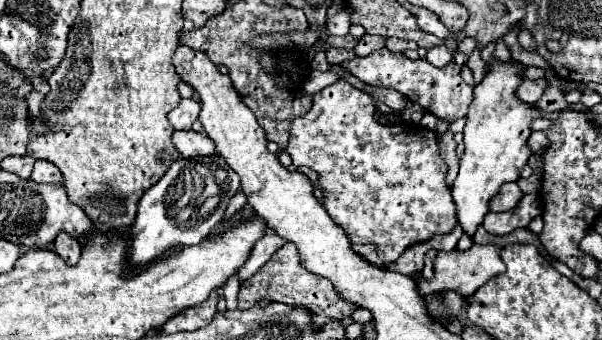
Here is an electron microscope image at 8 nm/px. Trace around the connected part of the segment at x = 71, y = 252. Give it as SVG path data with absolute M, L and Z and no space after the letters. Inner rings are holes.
M61 232L61 234L57 234L57 238L55 238L53 244L55 244L55 252L61 258L65 258L67 264L75 264L79 260L79 256L81 256L81 244L79 244L77 238L69 236L67 232Z

